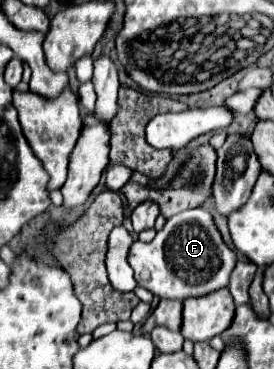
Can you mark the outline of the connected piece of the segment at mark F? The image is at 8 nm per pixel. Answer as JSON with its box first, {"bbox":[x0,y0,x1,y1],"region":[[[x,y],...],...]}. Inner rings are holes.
{"bbox":[128,209,236,301],"region":[[[188,209],[188,211],[182,211],[174,217],[170,217],[166,221],[164,229],[158,231],[156,237],[150,243],[134,241],[132,247],[130,247],[128,263],[134,269],[134,277],[136,277],[140,287],[146,287],[148,291],[152,291],[158,297],[180,299],[182,301],[182,299],[188,299],[188,297],[202,297],[202,295],[208,295],[208,293],[214,293],[214,291],[226,287],[230,271],[236,265],[236,253],[224,245],[218,229],[212,223],[212,215],[208,211]]]}

